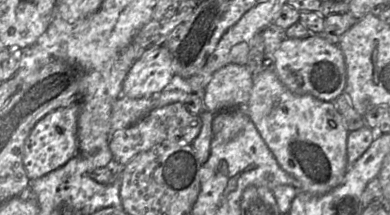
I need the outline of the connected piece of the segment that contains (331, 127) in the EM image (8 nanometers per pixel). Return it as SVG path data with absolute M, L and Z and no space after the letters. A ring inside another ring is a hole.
M263 69L258 74L253 76L253 84L249 100L245 106L245 111L282 169L292 175L300 183L299 191L303 191L312 195L324 195L336 188L343 181L345 173L348 169L347 139L349 131L346 129L343 117L333 102L322 101L312 95L294 94L281 83L273 69Z

